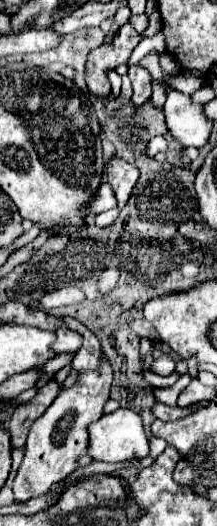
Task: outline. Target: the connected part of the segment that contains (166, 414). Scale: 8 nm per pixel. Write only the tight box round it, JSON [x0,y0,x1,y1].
[151,401,195,421]

